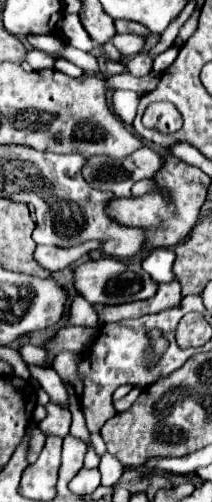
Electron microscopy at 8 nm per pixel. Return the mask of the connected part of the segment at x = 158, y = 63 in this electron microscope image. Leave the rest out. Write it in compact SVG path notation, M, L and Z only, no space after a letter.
M175 46L167 48L165 52L161 52L161 54L153 60L153 72L161 74L161 72L163 72L163 70L177 58L177 52L179 52L179 48L175 48Z

